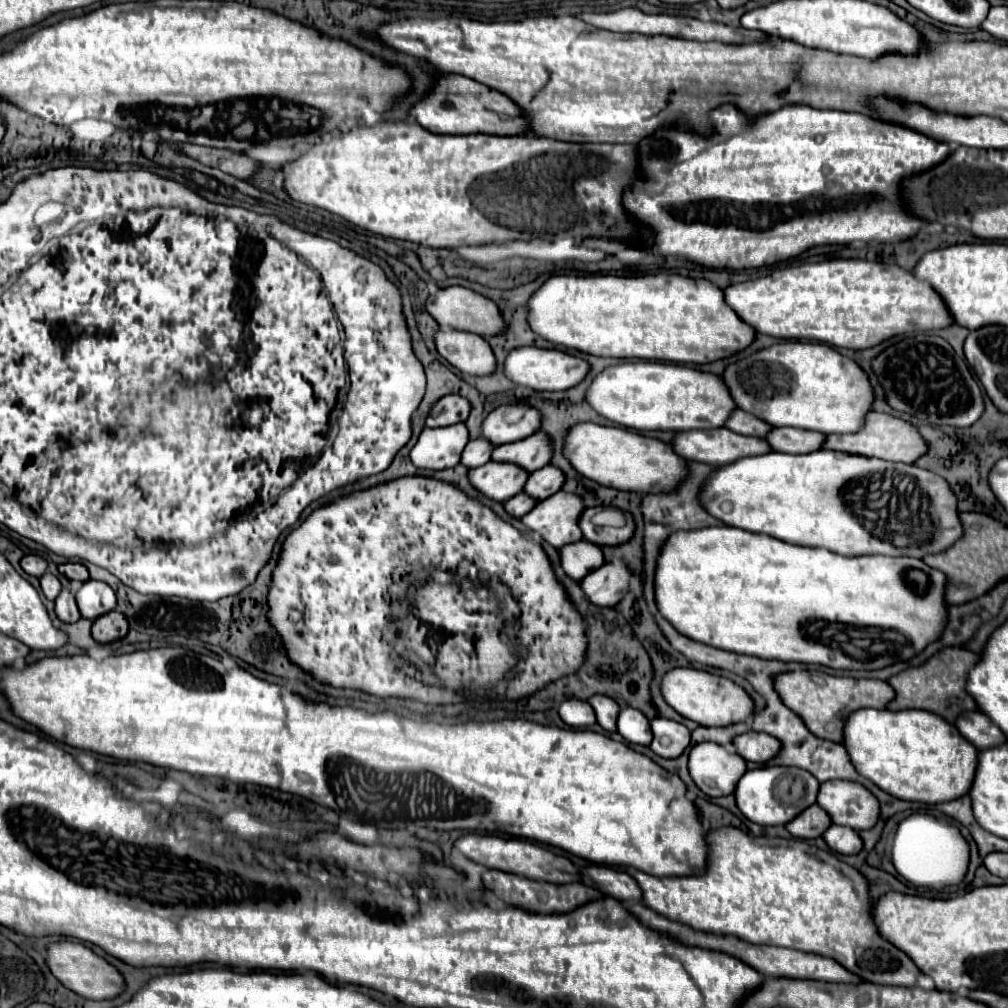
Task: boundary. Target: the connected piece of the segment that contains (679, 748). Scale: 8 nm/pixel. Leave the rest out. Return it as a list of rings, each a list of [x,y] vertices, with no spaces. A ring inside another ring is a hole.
[[[654,718],[652,732],[654,740],[650,748],[662,758],[678,758],[690,744],[690,730],[668,718]]]

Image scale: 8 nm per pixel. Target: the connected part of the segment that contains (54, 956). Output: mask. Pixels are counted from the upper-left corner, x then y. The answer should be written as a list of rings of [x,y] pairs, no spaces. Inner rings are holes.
[[[56,942],[48,946],[46,962],[52,974],[72,992],[88,998],[88,1000],[112,1000],[122,994],[124,990],[124,976],[104,958],[96,956],[90,948],[78,942]]]

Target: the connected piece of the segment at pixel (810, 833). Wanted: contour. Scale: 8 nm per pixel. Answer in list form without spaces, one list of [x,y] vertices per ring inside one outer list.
[[[818,804],[806,808],[800,816],[796,816],[790,824],[786,824],[786,830],[796,838],[820,838],[826,828],[830,828],[830,816],[826,810],[822,810]]]

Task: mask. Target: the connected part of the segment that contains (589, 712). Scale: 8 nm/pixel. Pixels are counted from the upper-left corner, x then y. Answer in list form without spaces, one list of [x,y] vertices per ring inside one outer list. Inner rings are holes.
[[[566,700],[560,704],[558,712],[560,712],[560,718],[572,728],[588,728],[596,722],[594,710],[590,708],[588,702],[582,702],[582,700]]]

